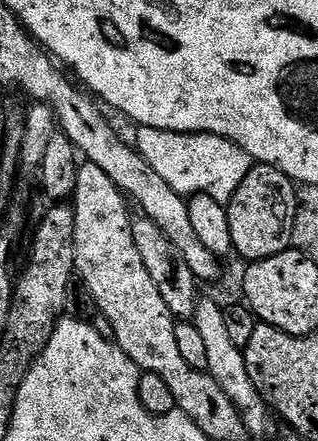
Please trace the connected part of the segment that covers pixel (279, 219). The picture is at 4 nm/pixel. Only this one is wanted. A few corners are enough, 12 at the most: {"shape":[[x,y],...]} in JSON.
{"shape":[[254,164],[227,208],[245,263],[292,246],[297,189]]}

